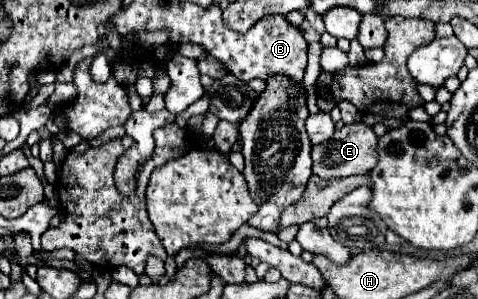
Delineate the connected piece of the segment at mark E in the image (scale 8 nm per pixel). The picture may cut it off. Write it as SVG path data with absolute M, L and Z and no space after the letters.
M363 122L345 124L341 130L335 130L329 142L313 146L313 174L321 176L323 180L369 174L377 164L377 142L379 140L371 126Z

